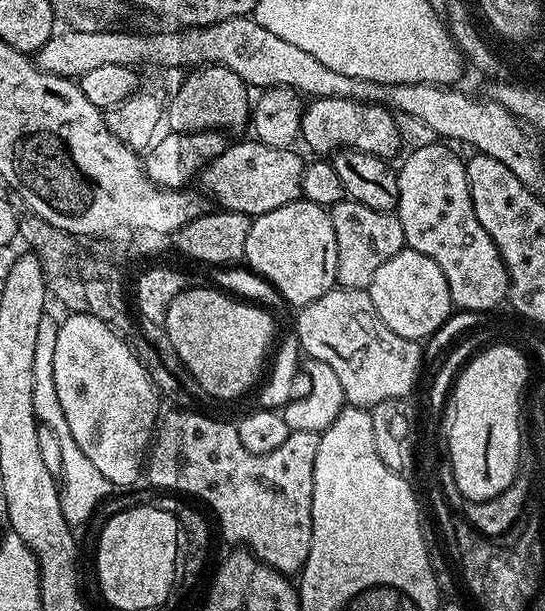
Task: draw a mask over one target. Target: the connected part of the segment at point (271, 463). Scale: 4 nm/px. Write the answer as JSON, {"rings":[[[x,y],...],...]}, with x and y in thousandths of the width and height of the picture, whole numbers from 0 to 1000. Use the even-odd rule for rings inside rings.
{"rings":[[[349,669],[314,671],[306,679],[303,674],[288,694],[264,764],[266,782],[275,782],[283,797],[321,797],[341,810],[372,817],[393,835],[409,879],[429,889],[422,892],[442,892],[516,941],[545,943],[565,918],[572,892],[572,800],[580,741],[587,735],[585,707],[536,705],[521,728],[472,745],[448,735],[428,691],[354,679],[356,673]]]}

